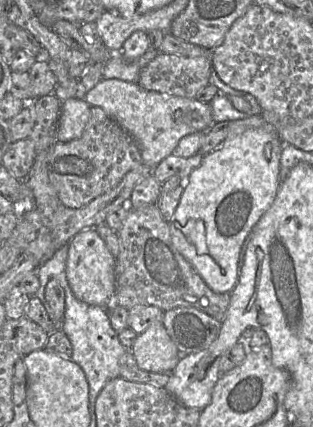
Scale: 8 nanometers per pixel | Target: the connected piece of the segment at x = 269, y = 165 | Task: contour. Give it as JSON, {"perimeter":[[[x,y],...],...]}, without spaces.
{"perimeter":[[[272,125],[247,129],[204,156],[187,180],[169,221],[171,239],[178,252],[215,293],[230,293],[238,281],[242,246],[278,193],[283,145]]]}

